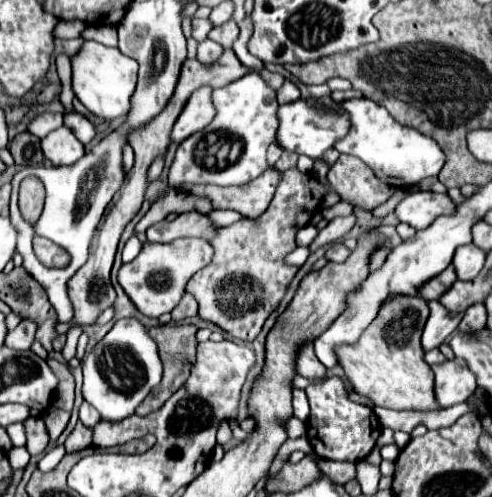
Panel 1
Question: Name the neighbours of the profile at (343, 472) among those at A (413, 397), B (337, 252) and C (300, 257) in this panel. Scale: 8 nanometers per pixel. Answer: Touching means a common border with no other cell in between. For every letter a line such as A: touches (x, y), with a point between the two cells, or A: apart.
A: apart
B: apart
C: apart

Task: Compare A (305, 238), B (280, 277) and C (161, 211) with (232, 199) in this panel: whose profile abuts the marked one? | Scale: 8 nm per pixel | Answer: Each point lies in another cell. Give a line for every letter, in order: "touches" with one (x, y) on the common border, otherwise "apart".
A: apart
B: touches (269, 204)
C: touches (202, 196)

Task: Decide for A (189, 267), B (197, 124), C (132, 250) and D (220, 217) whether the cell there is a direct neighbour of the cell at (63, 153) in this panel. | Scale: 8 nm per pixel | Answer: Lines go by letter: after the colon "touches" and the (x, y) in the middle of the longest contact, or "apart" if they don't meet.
A: apart
B: apart
C: apart
D: apart

